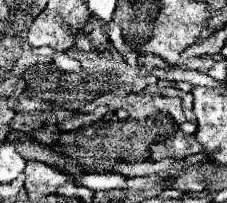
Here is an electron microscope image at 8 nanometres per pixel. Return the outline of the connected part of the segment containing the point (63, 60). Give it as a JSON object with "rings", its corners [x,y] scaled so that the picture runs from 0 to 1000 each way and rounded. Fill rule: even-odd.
{"rings":[[[242,266],[242,296],[233,305],[251,315],[251,335],[269,335],[286,355],[348,355],[357,345],[357,315],[339,296],[304,286],[295,266]]]}

